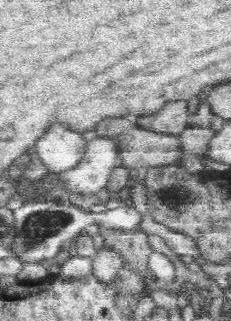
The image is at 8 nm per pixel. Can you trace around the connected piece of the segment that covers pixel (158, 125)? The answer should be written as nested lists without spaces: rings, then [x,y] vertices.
[[[176,100],[164,104],[158,112],[148,112],[137,116],[137,124],[166,134],[181,133],[188,124],[188,100]]]

